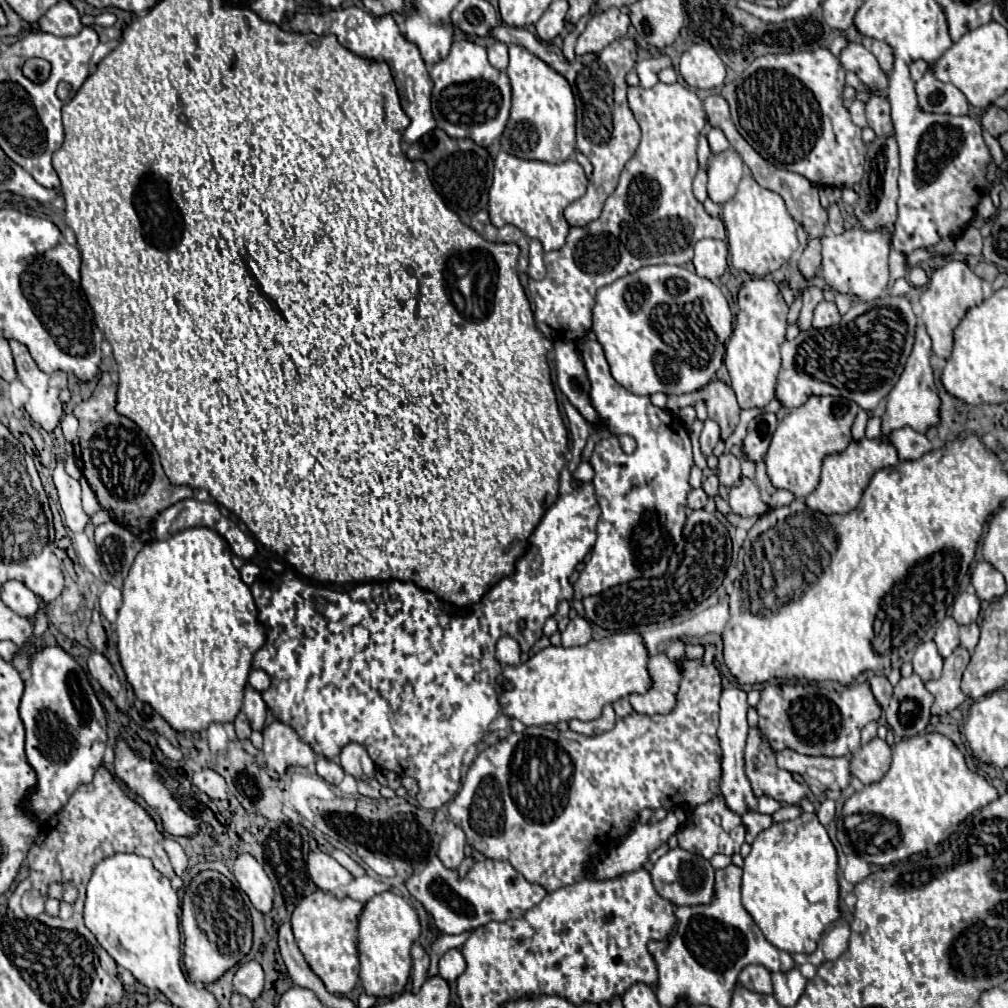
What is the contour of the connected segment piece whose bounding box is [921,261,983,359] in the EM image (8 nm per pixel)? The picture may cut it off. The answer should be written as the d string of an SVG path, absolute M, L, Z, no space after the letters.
M947 261L943 267L939 267L933 277L929 279L927 289L921 295L921 305L923 305L923 315L921 321L927 327L927 333L933 341L933 353L937 357L947 359L951 355L953 347L953 329L959 325L963 319L965 311L969 307L975 307L983 301L983 289L981 289L981 279L963 263L963 261Z

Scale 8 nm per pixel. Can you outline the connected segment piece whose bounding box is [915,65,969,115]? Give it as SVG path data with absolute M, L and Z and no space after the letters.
M931 65L929 71L915 83L915 91L917 91L917 101L919 101L919 109L927 111L927 113L949 113L949 115L969 115L969 103L965 101L965 95L951 83L943 83L937 81L931 73Z

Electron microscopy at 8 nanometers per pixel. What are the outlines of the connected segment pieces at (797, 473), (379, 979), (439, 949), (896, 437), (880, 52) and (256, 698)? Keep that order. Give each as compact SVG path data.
M809 397L805 405L789 411L773 433L769 451L765 455L767 475L777 489L787 489L795 495L807 497L819 483L823 457L839 453L851 441L851 425L859 405L843 397Z
M383 891L363 905L357 927L357 947L361 959L361 983L367 995L391 997L405 991L411 975L411 955L409 949L419 937L421 925L415 909L397 893Z
M461 933L461 935L441 935L441 937L433 943L433 949L431 949L431 967L429 967L427 977L437 975L437 961L441 959L441 955L443 955L445 951L453 949L453 947L461 947L469 935L471 935L471 933Z
M911 427L895 429L887 437L881 435L881 439L883 439L883 443L891 443L897 449L901 461L919 459L923 453L927 453L927 451L933 449L931 441L923 433L919 433L919 431L911 429Z
M863 37L863 41L861 41L861 43L865 45L865 49L869 49L869 51L871 51L871 53L877 57L879 65L881 65L885 71L891 71L891 69L893 69L895 55L893 55L893 49L891 49L891 45L887 45L885 41L871 39L871 37Z
M253 687L245 689L245 699L243 699L243 713L249 717L249 723L253 729L263 729L265 717L267 717L267 705Z

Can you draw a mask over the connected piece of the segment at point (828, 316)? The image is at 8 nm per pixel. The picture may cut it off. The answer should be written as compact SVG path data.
M821 301L815 309L815 315L813 315L813 327L821 329L821 327L837 325L837 321L841 321L837 305L833 301Z

